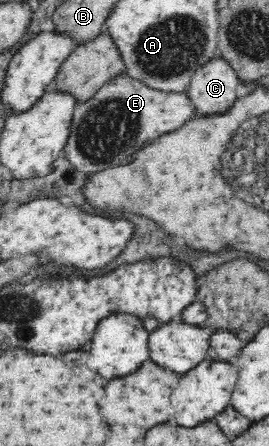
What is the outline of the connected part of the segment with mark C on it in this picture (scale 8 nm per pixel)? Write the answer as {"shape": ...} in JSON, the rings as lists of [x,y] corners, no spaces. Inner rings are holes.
{"shape":[[[217,53],[217,57],[207,61],[193,73],[186,92],[197,112],[207,113],[207,115],[209,113],[219,113],[219,111],[231,107],[233,101],[237,99],[236,89],[240,81],[241,79],[238,77],[236,70],[232,68],[232,65]]]}

